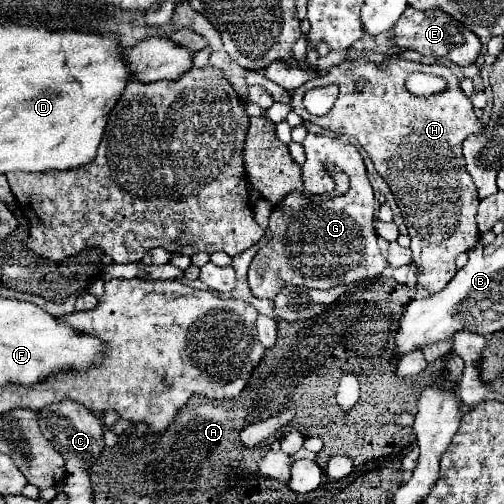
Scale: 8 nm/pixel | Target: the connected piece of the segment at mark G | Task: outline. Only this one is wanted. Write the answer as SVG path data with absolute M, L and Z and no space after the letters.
M313 133L305 137L303 147L306 161L301 170L309 193L333 191L335 183L323 171L323 165L327 164L335 164L343 169L349 175L351 185L345 195L335 199L315 201L305 197L303 193L289 193L279 205L275 205L269 219L269 229L279 229L281 233L275 235L265 247L261 247L249 267L249 287L253 295L261 299L273 299L275 293L279 293L283 281L295 281L313 289L331 289L379 277L387 265L385 257L379 251L377 233L373 229L373 189L367 179L359 151L339 137L325 137Z

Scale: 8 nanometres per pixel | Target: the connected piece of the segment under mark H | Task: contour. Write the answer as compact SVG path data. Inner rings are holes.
M395 55L381 65L367 59L347 59L333 65L325 77L317 77L317 81L295 89L291 109L323 129L355 137L369 153L375 171L389 185L409 229L419 283L429 293L439 293L457 273L455 257L463 251L471 251L479 241L475 225L479 197L465 169L461 145L469 135L481 135L485 125L475 117L469 97L459 87L459 77L445 65L413 63ZM415 71L443 77L449 83L449 91L427 99L411 95L405 89L405 79ZM325 85L337 85L339 97L327 115L311 115L303 105L303 95L309 89Z

